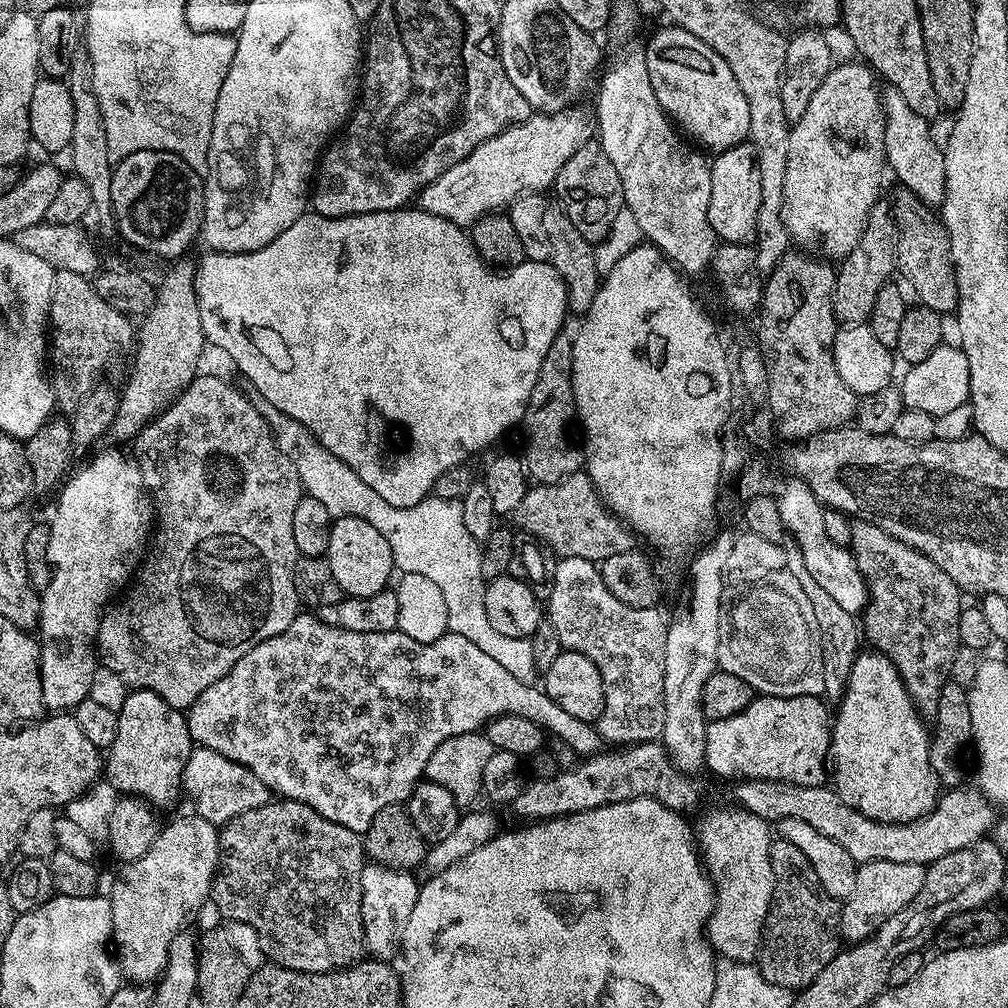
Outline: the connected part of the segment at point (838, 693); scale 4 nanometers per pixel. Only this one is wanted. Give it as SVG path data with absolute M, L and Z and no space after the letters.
M785 543L783 550L786 554L786 566L790 566L790 574L794 574L794 578L798 578L806 598L810 598L814 619L818 621L818 634L822 642L824 696L829 701L839 701L840 697L844 695L844 687L852 673L852 663L862 648L862 632L858 627L857 617L853 613L842 610L842 606L838 606L838 602L834 602L834 598L830 598L830 594L826 594L826 590L822 590L822 586L818 586L818 582L814 582L814 578L810 578L810 574L806 570L806 562L802 562L802 550L798 550L796 544Z

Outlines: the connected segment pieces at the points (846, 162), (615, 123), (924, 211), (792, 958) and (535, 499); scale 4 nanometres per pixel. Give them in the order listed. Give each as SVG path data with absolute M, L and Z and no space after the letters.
M857 62L857 64L840 64L837 63L826 74L822 86L814 90L810 98L810 106L806 106L806 114L798 118L790 128L790 154L786 154L786 186L782 186L782 214L786 222L788 239L801 252L807 252L810 256L819 256L827 258L832 262L839 262L858 246L858 238L862 238L866 218L870 210L881 199L880 187L884 184L884 172L886 176L886 161L884 158L884 106L882 103L882 92L878 87L878 77L867 64Z
M639 51L628 52L625 56L620 56L612 64L612 69L608 73L605 71L599 77L600 93L596 96L596 108L594 107L594 119L598 129L598 142L602 146L602 150L606 150L606 158L610 158L610 162L614 162L614 170L618 170L618 178L622 178L622 194L624 195L624 207L630 210L630 214L634 214L635 220L638 221L641 237L652 247L657 248L662 255L668 257L681 273L696 276L699 272L704 272L713 267L713 260L716 257L718 247L718 237L714 226L710 226L710 190L712 189L712 166L706 159L705 153L697 150L687 139L682 138L681 133L677 131L668 113L664 111L663 106L658 102L658 98L654 94L654 86L650 86L650 70L646 66L643 55Z
M900 190L896 200L891 201L892 216L896 219L896 266L899 275L904 275L903 283L912 287L912 292L917 296L919 303L925 308L934 310L941 314L955 313L958 302L958 282L954 274L952 265L952 255L950 254L950 238L943 223L938 219L937 213L929 205L907 190Z
M779 838L773 839L770 846L770 866L774 874L774 890L772 905L764 923L764 935L760 941L758 967L766 982L779 988L799 990L814 982L814 978L822 974L822 970L837 954L838 904L826 894L826 890L822 890L818 882L818 874L814 874L814 866L806 862L806 854L802 854L798 846L793 846L790 842Z
M587 471L575 472L570 478L553 484L536 484L529 487L522 502L518 502L514 513L516 519L515 527L521 528L521 533L527 534L531 539L539 540L545 548L551 550L557 557L563 558L586 558L593 562L599 562L611 558L613 554L633 551L634 533L623 520L619 520L615 514L600 501L600 495L592 480L588 477Z

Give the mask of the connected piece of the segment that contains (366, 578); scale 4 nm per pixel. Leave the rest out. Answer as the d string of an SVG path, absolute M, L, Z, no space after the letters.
M337 516L333 519L326 559L334 573L334 582L338 582L345 597L370 598L370 594L385 591L393 579L390 542L386 542L386 538L382 538L382 534L378 534L378 530L374 530L374 526L362 518Z

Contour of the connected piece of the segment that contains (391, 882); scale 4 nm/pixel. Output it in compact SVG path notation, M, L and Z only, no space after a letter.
M373 862L365 863L360 871L362 886L362 926L364 947L369 957L391 961L392 955L401 951L408 931L410 914L414 914L414 902L420 897L421 881L412 877L411 871L388 868Z

